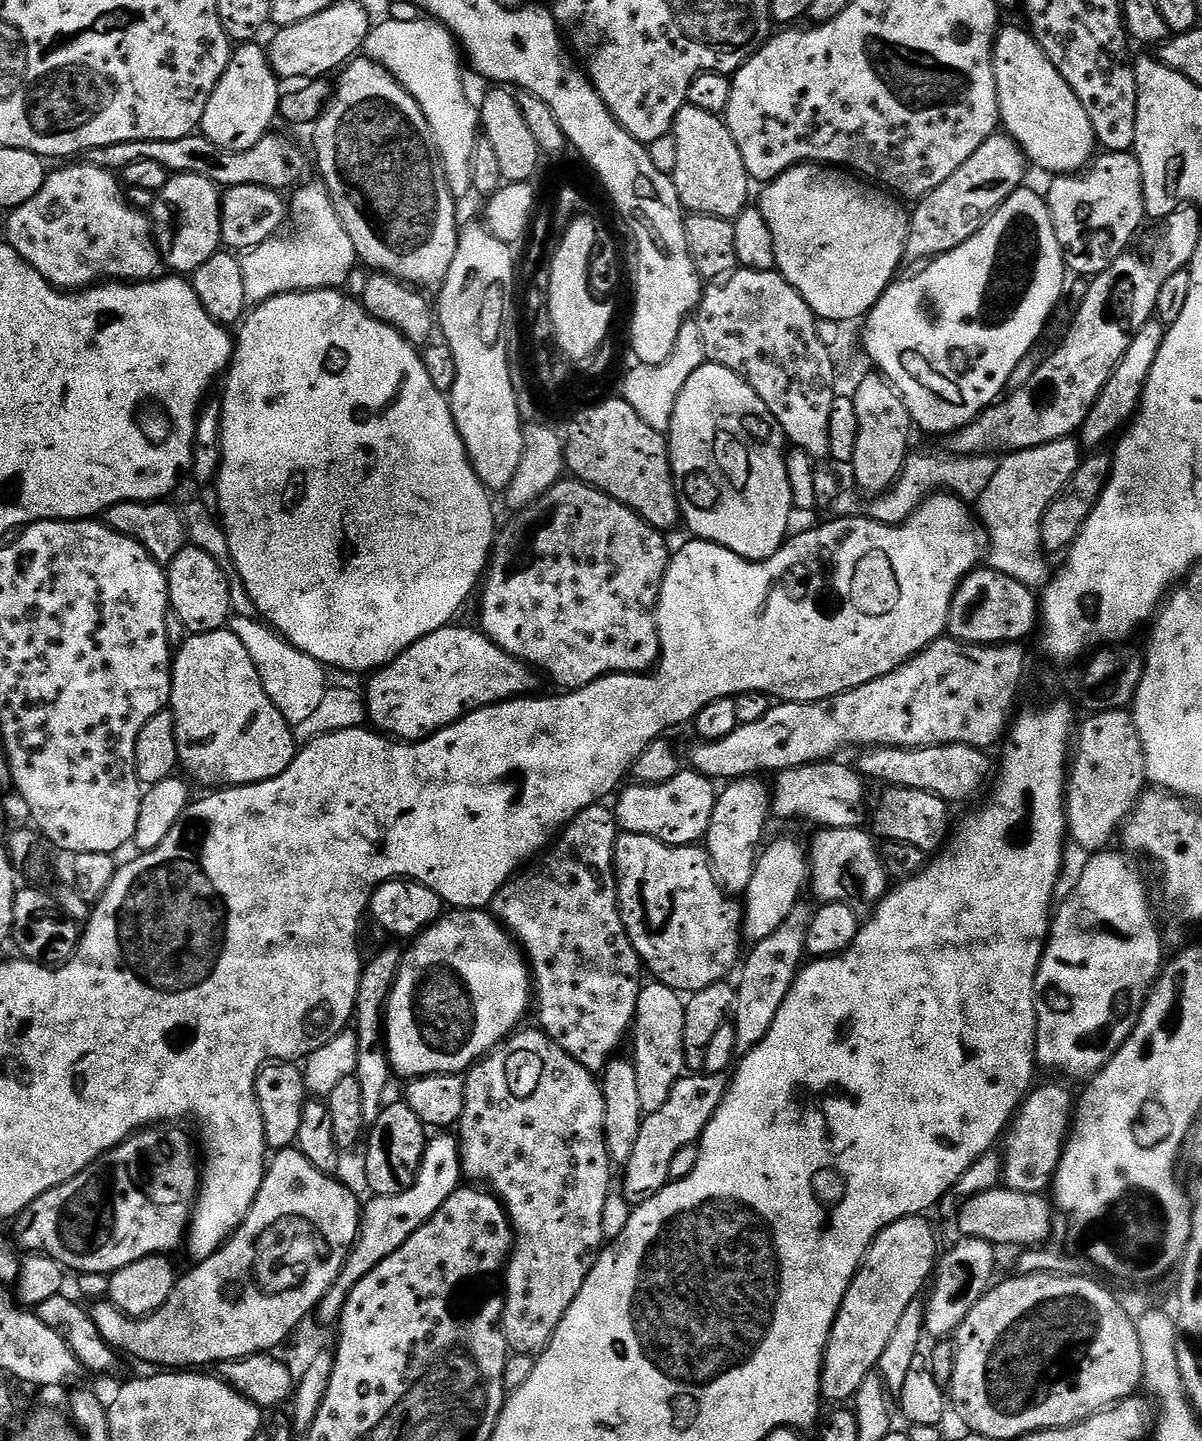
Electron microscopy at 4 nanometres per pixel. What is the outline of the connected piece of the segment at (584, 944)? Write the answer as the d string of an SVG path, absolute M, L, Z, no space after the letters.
M603 803L592 804L586 810L579 812L569 824L565 824L559 835L555 837L551 847L543 854L537 855L523 871L504 884L490 905L491 915L495 916L512 933L530 965L530 976L534 981L534 1012L540 1015L539 1027L554 1043L562 1046L562 1050L566 1050L566 1054L570 1054L570 1058L574 1058L574 1062L582 1062L582 1066L586 1066L586 1070L597 1074L603 1073L604 1068L619 1053L616 1051L619 1050L624 1035L626 1035L625 1040L629 1035L636 1018L638 994L642 987L640 955L634 950L624 929L624 923L620 917L620 899L616 893L616 837L618 835L616 814L611 807L604 807Z

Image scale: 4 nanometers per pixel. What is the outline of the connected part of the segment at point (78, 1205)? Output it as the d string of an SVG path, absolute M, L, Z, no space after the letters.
M153 1126L143 1129L123 1140L116 1148L112 1148L104 1156L98 1157L96 1161L86 1170L82 1170L74 1178L62 1182L62 1186L54 1186L46 1190L27 1208L25 1212L20 1213L16 1224L16 1236L14 1240L17 1245L20 1244L28 1254L43 1254L54 1258L65 1270L76 1271L76 1274L89 1272L90 1274L102 1274L108 1276L113 1272L122 1270L130 1266L130 1262L138 1262L142 1258L159 1256L161 1254L172 1254L176 1247L183 1245L186 1240L189 1223L192 1219L192 1209L196 1207L196 1198L200 1190L200 1181L202 1179L201 1169L198 1167L198 1156L192 1153L192 1140L183 1132L180 1126Z

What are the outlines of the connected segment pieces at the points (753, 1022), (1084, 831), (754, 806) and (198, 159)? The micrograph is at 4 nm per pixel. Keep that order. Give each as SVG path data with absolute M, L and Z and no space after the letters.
M801 902L790 910L790 918L770 934L770 938L755 941L751 945L752 953L743 961L740 972L740 984L735 985L736 1007L734 1009L734 1027L736 1029L736 1047L741 1053L749 1052L762 1038L766 1038L766 1030L774 1026L774 1018L778 1014L778 1006L786 1002L786 994L796 980L796 975L806 960L806 930L810 930L813 905Z
M1131 711L1098 712L1087 718L1089 720L1079 725L1074 736L1074 751L1070 756L1070 771L1066 785L1066 811L1068 836L1076 839L1077 846L1085 848L1085 853L1095 854L1105 851L1111 845L1108 843L1117 839L1122 825L1132 815L1140 797L1144 795L1149 778L1142 750L1142 738L1138 734L1138 726L1132 720Z
M746 776L742 780L725 783L724 790L722 788L716 797L713 817L710 818L706 851L712 859L712 870L721 888L733 898L743 897L747 892L750 878L754 878L757 855L765 843L764 827L770 821L770 788L762 781L754 776Z
M193 134L177 140L139 140L115 144L105 148L95 149L90 156L91 163L109 170L123 170L129 168L139 160L158 162L170 174L196 174L208 178L222 190L234 186L262 186L273 190L285 190L299 185L305 179L304 175L310 168L310 160L304 157L304 152L292 140L284 136L269 134L263 136L258 146L252 146L246 152L231 152L222 146L214 146L202 134Z

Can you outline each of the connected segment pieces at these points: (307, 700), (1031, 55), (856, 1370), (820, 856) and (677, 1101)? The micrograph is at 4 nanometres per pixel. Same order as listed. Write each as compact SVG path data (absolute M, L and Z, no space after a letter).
M233 615L230 630L242 641L242 646L246 646L250 658L254 658L258 678L266 694L270 694L270 702L274 702L278 714L282 714L288 724L295 726L298 722L303 722L321 704L322 698L326 698L330 687L327 676L329 673L325 665L289 644L279 632L261 622L255 615L252 616Z
M1004 26L996 34L994 74L1003 131L1023 150L1029 165L1037 164L1042 171L1056 176L1082 172L1092 163L1098 148L1094 126L1090 126L1078 94L1054 70L1054 62L1046 58L1031 31L1021 28Z
M923 1215L902 1218L886 1226L878 1238L874 1238L846 1290L824 1352L820 1395L825 1401L851 1401L864 1379L877 1371L882 1350L886 1350L902 1314L906 1314L906 1306L910 1306L910 1302L917 1300L925 1291L937 1263L936 1232Z
M863 827L825 828L817 833L812 848L810 844L807 849L810 892L812 888L820 904L845 904L861 918L871 917L890 888L890 877L880 861L877 841Z
M686 1074L670 1090L666 1106L645 1115L642 1130L638 1130L638 1143L634 1154L630 1154L627 1164L623 1165L624 1196L629 1205L635 1206L654 1198L669 1184L670 1162L682 1146L690 1146L699 1141L700 1135L714 1118L718 1106L724 1101L730 1080L724 1074Z

